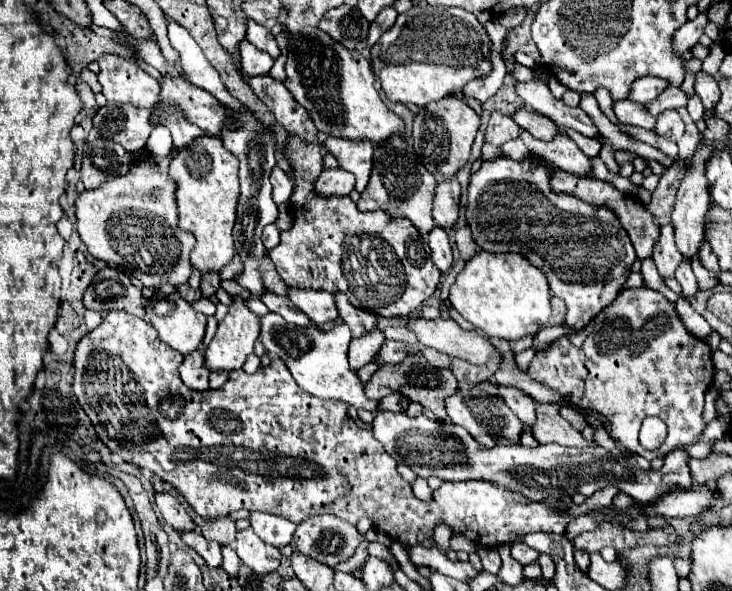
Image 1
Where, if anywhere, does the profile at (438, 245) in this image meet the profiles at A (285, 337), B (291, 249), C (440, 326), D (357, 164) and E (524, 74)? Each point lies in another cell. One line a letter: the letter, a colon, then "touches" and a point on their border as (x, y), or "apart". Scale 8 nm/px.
A: apart
B: touches (432, 258)
C: apart
D: apart
E: apart

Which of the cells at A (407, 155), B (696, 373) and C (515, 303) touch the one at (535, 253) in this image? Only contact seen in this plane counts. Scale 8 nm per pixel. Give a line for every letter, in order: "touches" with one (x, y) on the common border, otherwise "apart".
A: apart
B: touches (600, 311)
C: touches (527, 261)

